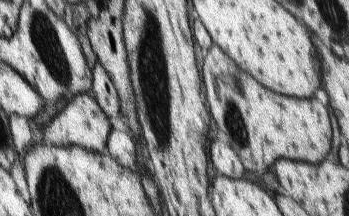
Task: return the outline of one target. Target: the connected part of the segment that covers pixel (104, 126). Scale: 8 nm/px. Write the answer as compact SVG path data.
M82 93L75 96L60 114L51 119L53 123L45 129L45 133L41 133L41 139L49 145L62 148L81 146L92 152L107 152L108 139L113 131L112 123L93 95Z

